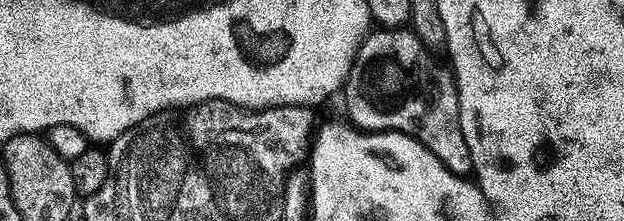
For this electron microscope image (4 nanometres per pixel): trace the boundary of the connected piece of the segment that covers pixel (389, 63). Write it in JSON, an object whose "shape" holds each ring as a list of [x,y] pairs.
{"shape":[[[378,28],[367,34],[358,47],[350,75],[346,77],[344,95],[346,106],[350,109],[349,121],[367,132],[394,130],[398,134],[412,136],[453,174],[466,176],[472,171],[472,156],[468,152],[468,144],[464,144],[464,132],[460,132],[458,85],[454,83],[453,73],[445,65],[438,66],[434,58],[437,57],[409,28]]]}

